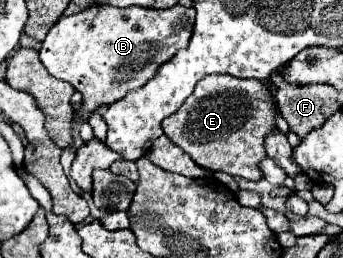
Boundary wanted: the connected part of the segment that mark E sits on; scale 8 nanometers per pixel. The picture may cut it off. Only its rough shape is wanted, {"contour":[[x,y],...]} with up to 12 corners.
{"contour":[[210,74],[162,128],[198,166],[256,182],[278,130],[264,82]]}

